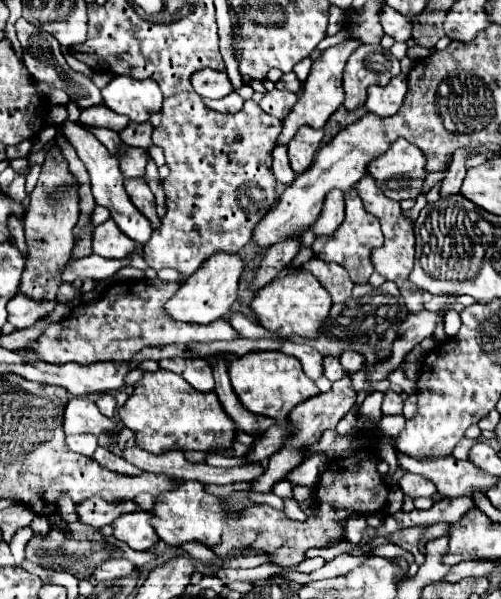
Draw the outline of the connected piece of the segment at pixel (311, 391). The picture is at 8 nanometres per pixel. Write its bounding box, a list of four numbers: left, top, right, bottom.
[228,351,320,423]

